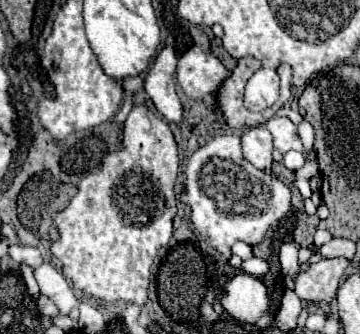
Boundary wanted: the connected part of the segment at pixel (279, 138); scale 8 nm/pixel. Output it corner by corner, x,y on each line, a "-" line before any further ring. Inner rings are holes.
274,116
266,122
266,128
272,132
274,136
274,148
278,148
282,154
286,154
288,150
296,150
304,154
304,146
302,140
296,132
296,126
290,122
290,118
280,118

